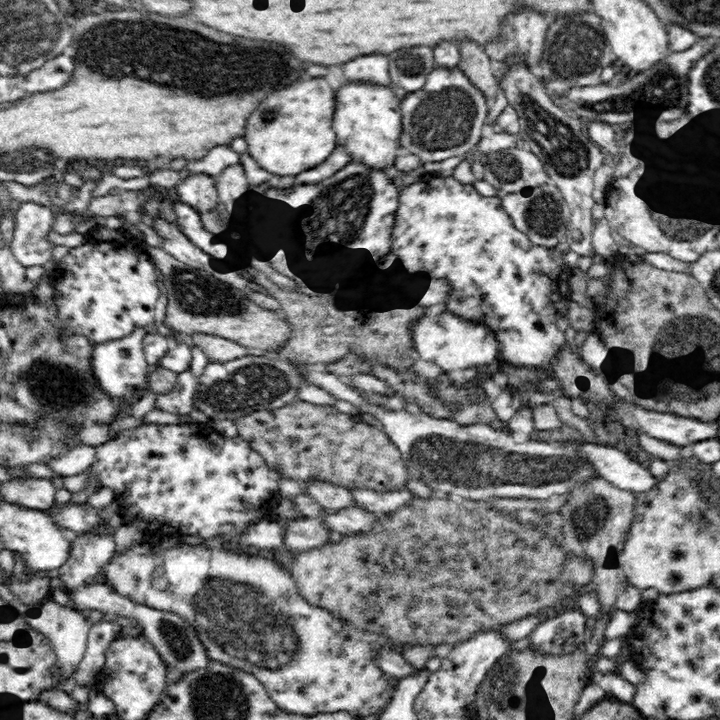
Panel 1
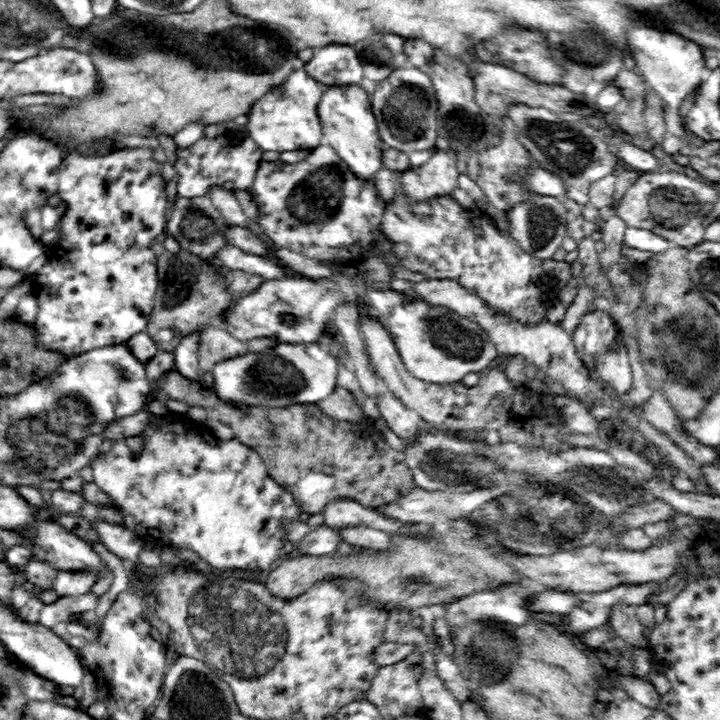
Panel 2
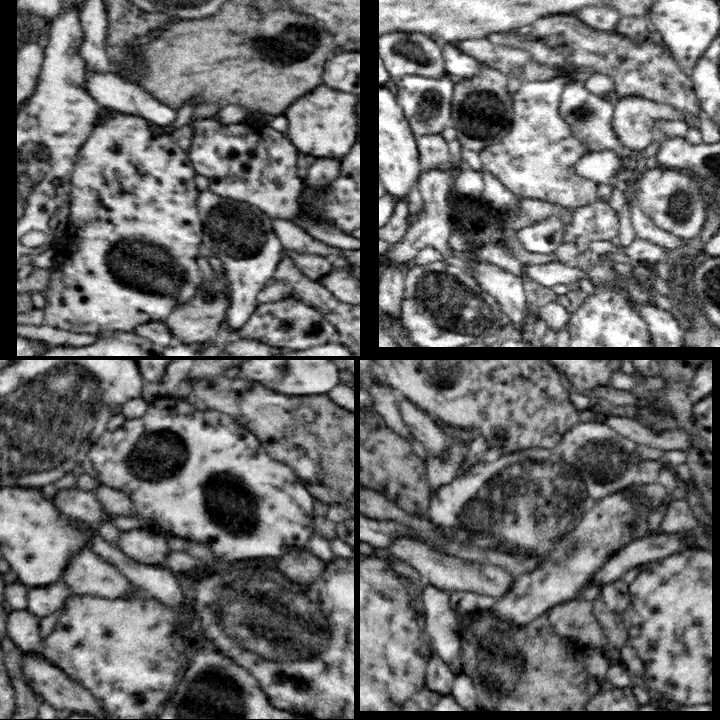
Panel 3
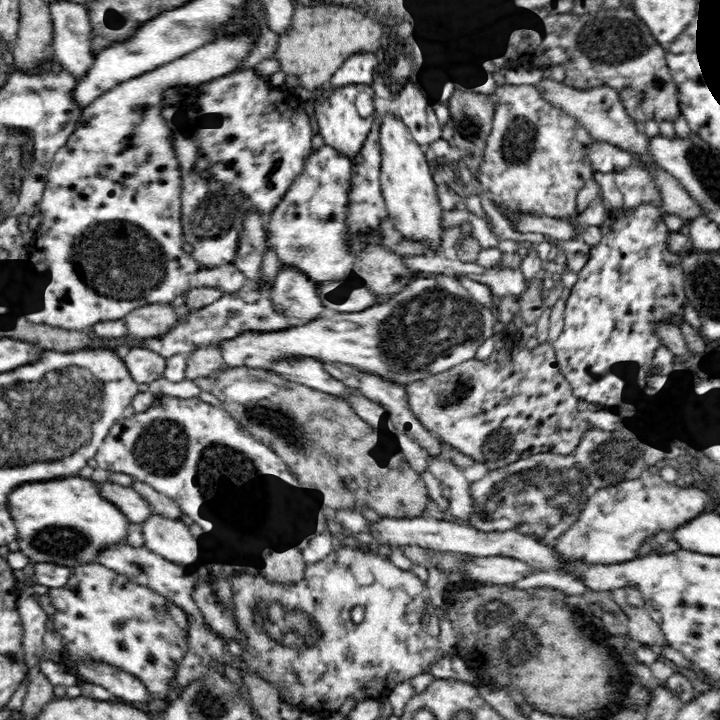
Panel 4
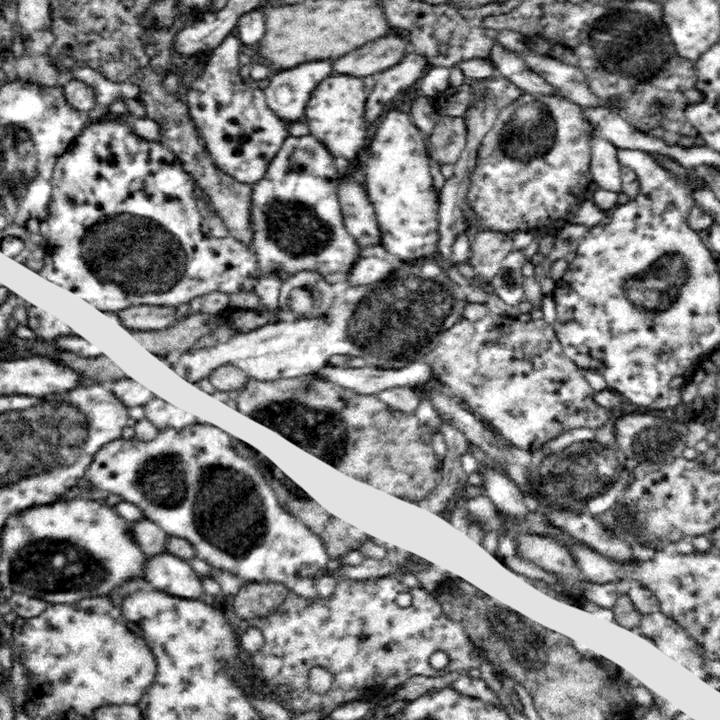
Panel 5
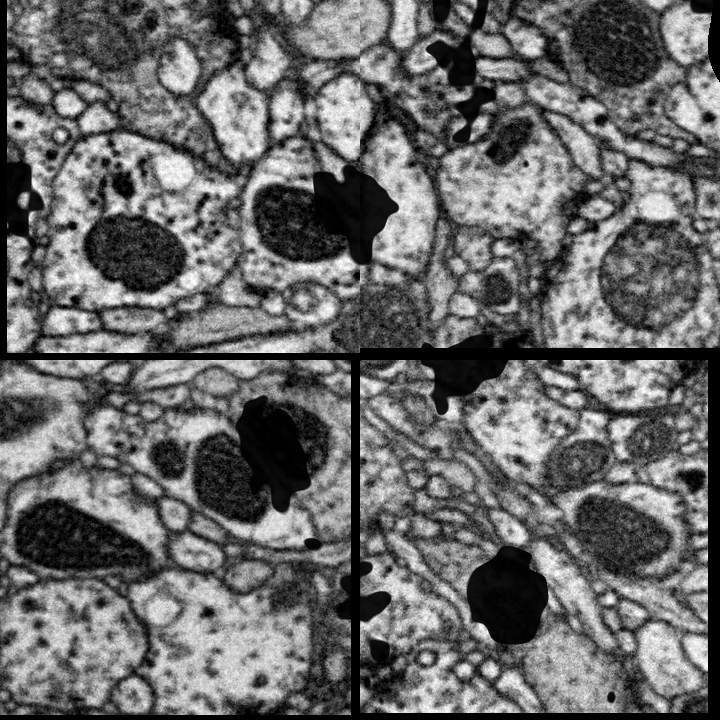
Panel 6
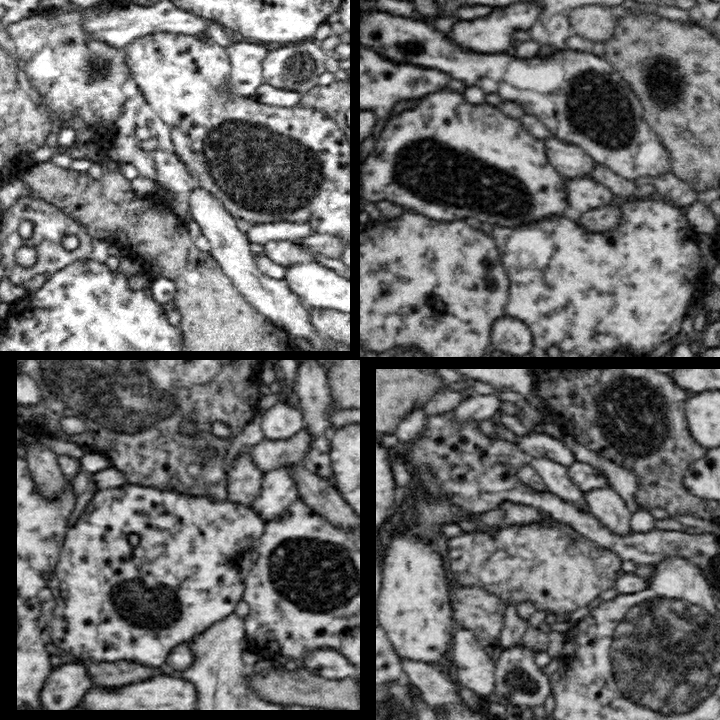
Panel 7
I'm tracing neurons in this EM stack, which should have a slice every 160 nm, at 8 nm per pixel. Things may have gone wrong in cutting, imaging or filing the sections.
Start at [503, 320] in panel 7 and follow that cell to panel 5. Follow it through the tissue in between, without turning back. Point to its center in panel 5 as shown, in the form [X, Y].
[126, 719]

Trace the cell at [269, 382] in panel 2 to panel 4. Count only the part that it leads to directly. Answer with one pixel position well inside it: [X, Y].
[307, 374]

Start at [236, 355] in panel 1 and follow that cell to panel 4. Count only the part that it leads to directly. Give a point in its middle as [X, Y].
[203, 362]

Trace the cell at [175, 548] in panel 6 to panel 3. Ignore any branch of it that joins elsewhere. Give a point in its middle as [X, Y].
[141, 546]

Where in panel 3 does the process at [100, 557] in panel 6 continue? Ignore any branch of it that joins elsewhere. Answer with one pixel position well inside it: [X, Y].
[38, 543]

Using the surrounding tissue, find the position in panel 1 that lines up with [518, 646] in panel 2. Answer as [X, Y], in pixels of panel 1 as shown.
[526, 656]

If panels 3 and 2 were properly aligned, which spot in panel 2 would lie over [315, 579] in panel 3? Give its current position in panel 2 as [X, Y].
[288, 589]

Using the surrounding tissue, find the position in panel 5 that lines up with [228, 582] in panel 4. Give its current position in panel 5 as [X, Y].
[210, 615]

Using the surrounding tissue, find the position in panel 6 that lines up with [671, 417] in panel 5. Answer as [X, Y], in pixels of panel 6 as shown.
[651, 423]

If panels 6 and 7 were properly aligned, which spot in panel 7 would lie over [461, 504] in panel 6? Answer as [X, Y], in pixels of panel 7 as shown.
[102, 142]

